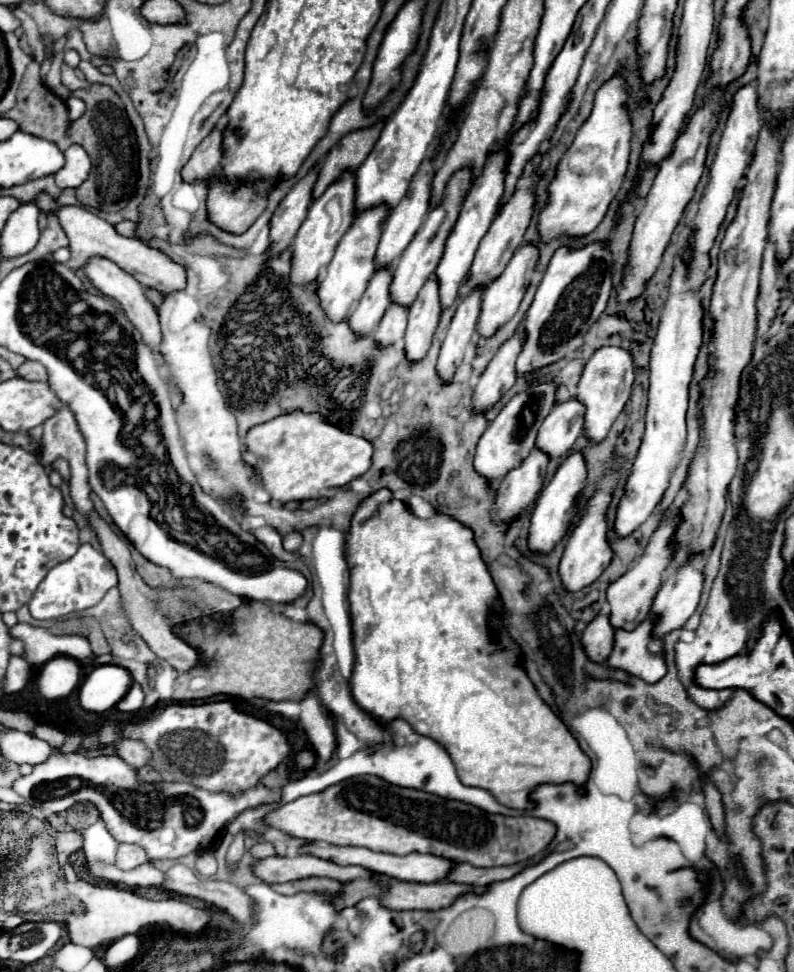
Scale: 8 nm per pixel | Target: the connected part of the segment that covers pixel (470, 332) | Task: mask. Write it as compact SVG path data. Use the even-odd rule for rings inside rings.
M482 290L470 292L458 304L456 314L448 326L446 338L440 348L438 364L436 364L438 380L444 380L444 384L448 384L448 380L452 380L458 366L462 364L464 350L474 336L474 328L476 328L478 314L480 314L480 302L482 302Z

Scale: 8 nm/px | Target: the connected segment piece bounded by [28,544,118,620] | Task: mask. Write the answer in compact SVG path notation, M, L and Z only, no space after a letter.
M82 544L72 558L54 566L46 574L46 578L40 582L38 590L34 592L28 608L30 608L32 618L36 618L36 620L56 620L66 614L80 612L80 610L86 610L86 608L98 604L104 598L104 594L108 592L108 588L112 588L116 584L118 584L116 570L108 562L108 558L102 554L102 550L94 548L92 544Z

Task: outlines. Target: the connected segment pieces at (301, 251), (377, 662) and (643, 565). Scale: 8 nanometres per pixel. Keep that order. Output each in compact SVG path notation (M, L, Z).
M344 172L336 184L332 184L318 200L314 200L308 208L308 216L302 222L294 244L292 244L292 270L290 280L296 286L306 286L310 282L316 282L320 278L320 272L328 266L328 262L334 256L334 250L340 242L340 238L346 234L346 230L354 222L354 176L352 172Z
M382 488L358 506L358 510L352 518L350 532L348 532L346 560L348 560L348 568L350 568L348 604L350 604L350 614L352 614L352 634L354 634L354 652L356 652L350 686L352 686L354 702L366 714L376 716L382 722L402 718L412 726L412 730L416 734L422 734L422 736L428 736L436 742L440 742L448 750L462 784L484 788L484 790L492 792L492 796L500 804L510 806L510 808L520 808L520 810L532 808L534 804L528 800L528 794L538 784L552 784L552 782L584 784L588 780L590 758L580 750L578 742L572 738L572 734L562 724L562 720L542 702L534 684L530 682L526 672L520 668L520 660L518 660L520 648L516 646L516 642L506 632L502 632L500 642L490 642L490 624L492 624L490 612L492 612L492 604L498 602L498 596L496 596L496 586L492 582L492 576L480 558L480 550L474 544L474 536L472 536L470 528L466 528L464 524L452 520L450 516L442 516L442 514L434 514L428 520L416 518L400 500L396 500L392 496L390 490Z
M674 514L668 522L664 522L662 526L658 526L654 530L654 534L650 536L644 554L634 562L634 566L622 578L618 578L616 582L612 582L608 586L606 600L610 604L610 620L612 620L614 628L634 630L636 626L640 626L648 618L652 602L654 602L654 596L656 596L656 592L660 588L662 572L670 566L670 562L672 562L672 558L676 554L676 546L670 542L670 536L674 534L674 530L676 530L678 524L680 524L680 518Z

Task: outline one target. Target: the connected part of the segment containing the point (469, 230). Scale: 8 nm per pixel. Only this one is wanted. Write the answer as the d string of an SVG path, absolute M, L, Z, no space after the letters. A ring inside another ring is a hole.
M506 150L498 152L498 154L492 154L488 160L486 160L486 166L480 174L480 178L476 178L470 194L464 198L462 202L462 208L460 208L460 214L458 214L458 220L454 224L454 228L450 230L450 236L446 240L446 246L444 246L444 256L440 258L440 264L436 268L436 280L438 280L438 290L440 290L440 306L442 310L450 308L456 300L456 294L458 294L458 288L474 260L474 254L476 254L476 248L482 240L482 236L488 232L496 212L498 212L498 204L500 204L500 198L502 198L502 192L504 192L504 166L506 166Z

